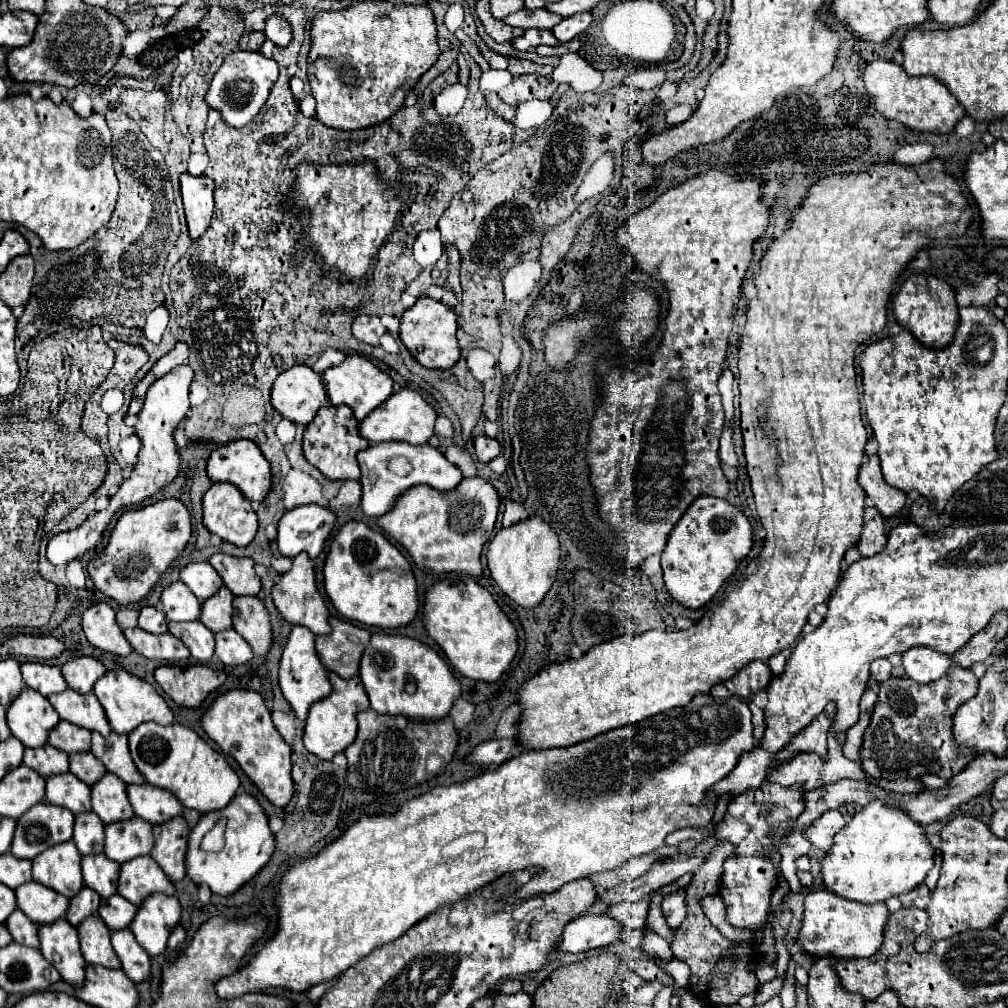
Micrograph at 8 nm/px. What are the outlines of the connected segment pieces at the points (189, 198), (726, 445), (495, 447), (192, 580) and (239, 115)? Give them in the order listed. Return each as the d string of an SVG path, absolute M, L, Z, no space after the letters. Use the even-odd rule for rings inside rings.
M181 174L181 198L191 240L197 240L213 218L213 180L207 176Z
M725 422L723 424L723 434L721 434L721 448L719 448L719 458L723 462L727 462L729 466L737 468L737 456L735 456L735 450L733 450L733 442L731 442L731 424Z
M477 436L473 442L473 448L475 448L475 456L479 462L489 462L495 456L499 456L499 452L501 452L499 442L493 438L487 438L487 436Z
M209 562L187 564L185 568L181 568L179 576L199 600L213 596L221 588L221 578L213 570L213 566L209 566Z
M237 50L233 54L229 54L223 60L221 68L215 72L211 86L205 94L205 102L209 108L217 110L229 126L243 128L259 114L261 106L267 102L269 90L275 84L277 76L279 76L279 68L273 58L265 58L261 52Z

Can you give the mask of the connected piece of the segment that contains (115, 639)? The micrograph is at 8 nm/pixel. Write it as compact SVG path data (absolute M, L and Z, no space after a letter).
M105 602L95 604L83 614L83 634L87 642L103 652L111 652L117 656L127 656L131 652L129 642L125 640L121 628L115 620L115 610Z

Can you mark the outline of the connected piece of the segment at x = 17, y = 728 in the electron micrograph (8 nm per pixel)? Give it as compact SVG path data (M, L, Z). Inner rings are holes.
M25 688L15 700L13 704L7 708L7 724L13 736L17 736L21 740L21 744L25 748L37 748L41 744L47 742L47 734L53 726L57 726L59 722L59 714L53 710L53 706L49 706L49 700L41 694L37 694L33 688Z

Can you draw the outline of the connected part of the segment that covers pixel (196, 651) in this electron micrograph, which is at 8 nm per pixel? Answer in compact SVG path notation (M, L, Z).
M199 620L193 622L169 622L169 632L179 638L199 662L207 662L215 652L215 638L209 628Z

